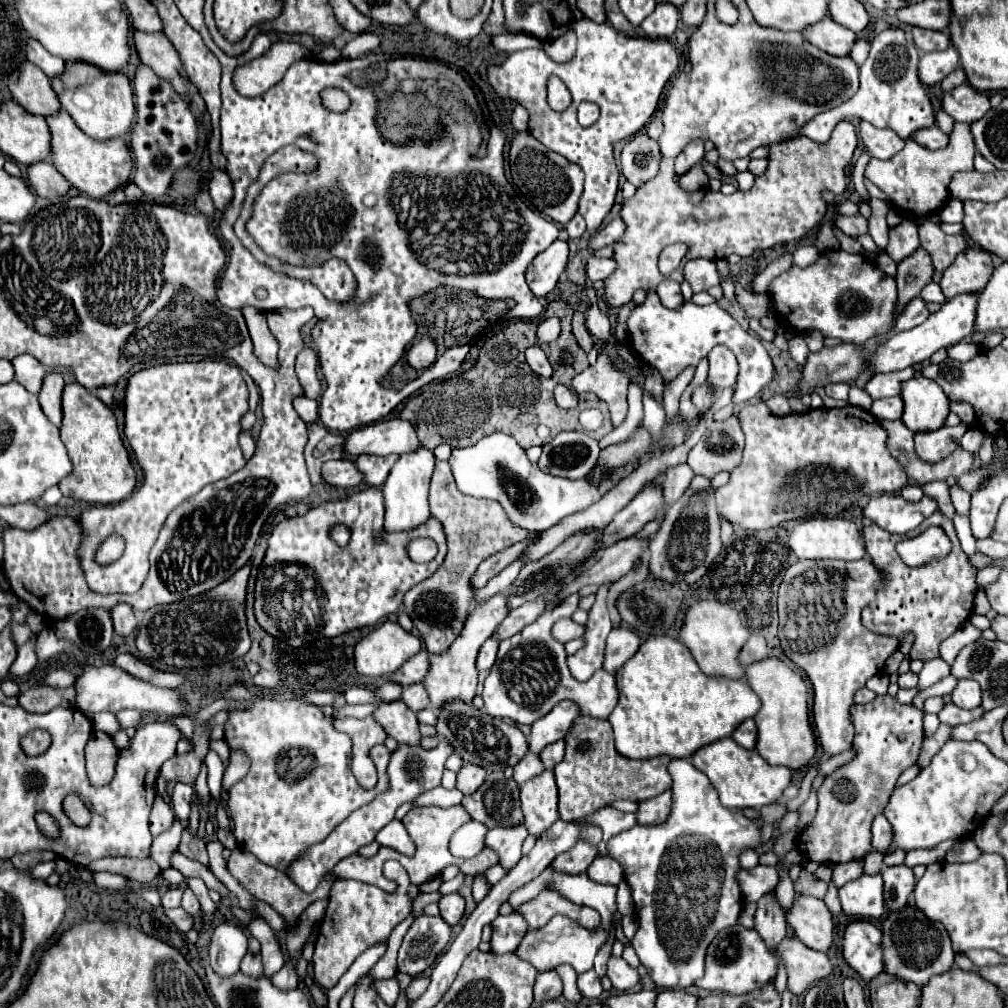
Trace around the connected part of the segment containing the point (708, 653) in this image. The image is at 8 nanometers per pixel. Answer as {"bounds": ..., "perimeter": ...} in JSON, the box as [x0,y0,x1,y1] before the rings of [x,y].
{"bounds":[681,601,749,679],"perimeter":[[[697,601],[689,607],[685,615],[685,625],[681,629],[681,641],[693,653],[695,661],[699,663],[701,671],[711,677],[729,677],[729,679],[743,679],[745,669],[739,663],[739,653],[749,639],[749,629],[743,625],[739,613],[729,605],[719,601]]]}

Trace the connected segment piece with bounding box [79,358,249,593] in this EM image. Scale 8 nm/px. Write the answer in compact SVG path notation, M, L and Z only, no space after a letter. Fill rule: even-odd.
M205 358L198 362L184 361L169 363L169 365L157 365L157 367L143 369L143 371L135 373L135 375L129 379L127 395L125 395L125 437L127 437L129 445L133 447L133 453L135 453L137 463L143 467L145 481L143 481L143 487L139 487L137 493L131 493L131 497L127 497L125 501L121 501L121 503L117 503L117 505L107 505L107 507L105 507L105 505L93 507L93 509L85 511L85 513L79 517L79 523L83 525L83 533L87 533L87 537L85 537L83 545L81 545L81 561L83 561L81 565L83 565L83 571L85 571L87 583L89 583L89 587L91 587L93 591L97 591L97 593L137 593L139 587L143 585L145 577L147 577L147 571L149 571L149 551L151 551L151 547L153 547L153 543L155 543L155 539L157 539L157 535L159 535L159 529L163 527L167 515L169 515L179 503L183 503L185 499L189 499L189 497L193 497L195 493L199 493L205 485L229 477L231 473L239 471L239 469L247 463L247 459L243 457L243 451L241 451L241 447L239 447L239 443L237 443L237 435L241 433L241 417L243 417L243 415L247 413L247 409L249 409L249 407L247 407L247 397L249 397L247 385L245 385L245 381L243 381L243 377L241 377L241 373L239 373L239 367L233 365L233 363L225 362L224 359ZM113 533L115 533L115 535L121 535L121 537L125 539L125 551L123 551L123 555L121 555L119 559L115 559L113 563L109 563L109 565L99 565L99 563L95 561L97 549L99 549L101 543L103 543L109 535L113 535Z

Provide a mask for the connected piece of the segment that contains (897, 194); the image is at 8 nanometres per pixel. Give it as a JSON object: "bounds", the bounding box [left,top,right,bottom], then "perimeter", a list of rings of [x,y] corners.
{"bounds":[865,123,975,217],"perimeter":[[[955,123],[955,129],[950,134],[949,145],[939,151],[925,149],[917,145],[911,137],[905,141],[905,147],[891,159],[871,159],[865,167],[865,177],[877,185],[889,199],[903,211],[907,217],[913,215],[929,215],[939,213],[949,199],[949,181],[957,171],[971,171],[971,157],[975,155],[973,135],[969,125]]]}

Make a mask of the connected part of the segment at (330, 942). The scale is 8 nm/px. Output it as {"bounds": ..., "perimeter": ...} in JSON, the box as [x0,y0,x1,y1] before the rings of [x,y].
{"bounds":[313,860,413,989],"perimeter":[[[388,860],[385,864],[386,877],[399,883],[395,893],[385,893],[373,885],[353,879],[337,879],[331,887],[329,909],[319,925],[319,937],[313,953],[315,981],[323,989],[335,987],[339,977],[367,947],[375,945],[377,941],[387,941],[389,933],[411,913],[413,899],[407,895],[411,885],[407,871],[395,860]]]}

